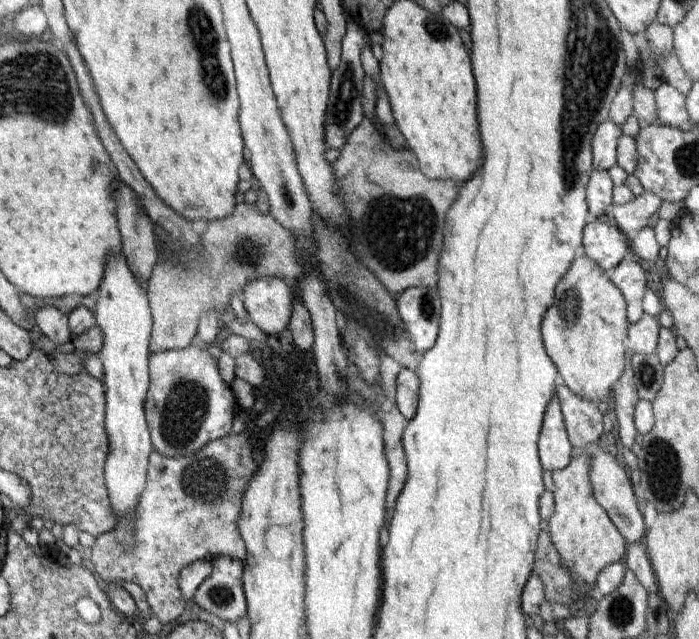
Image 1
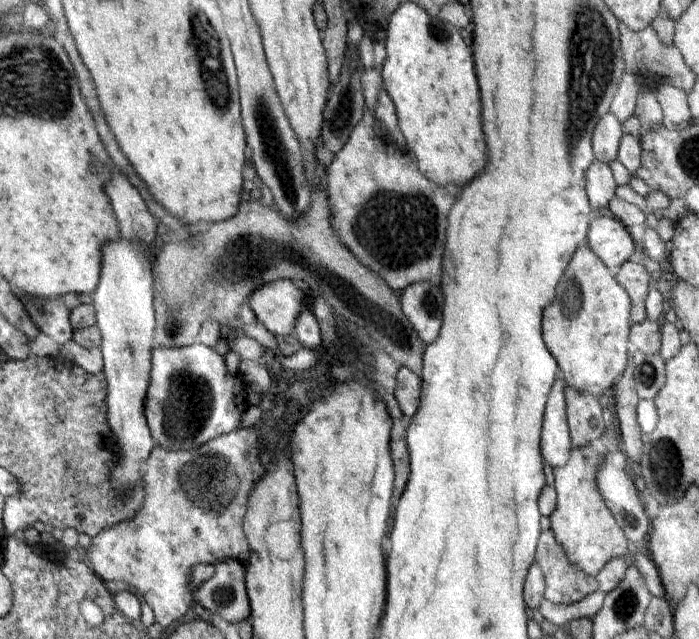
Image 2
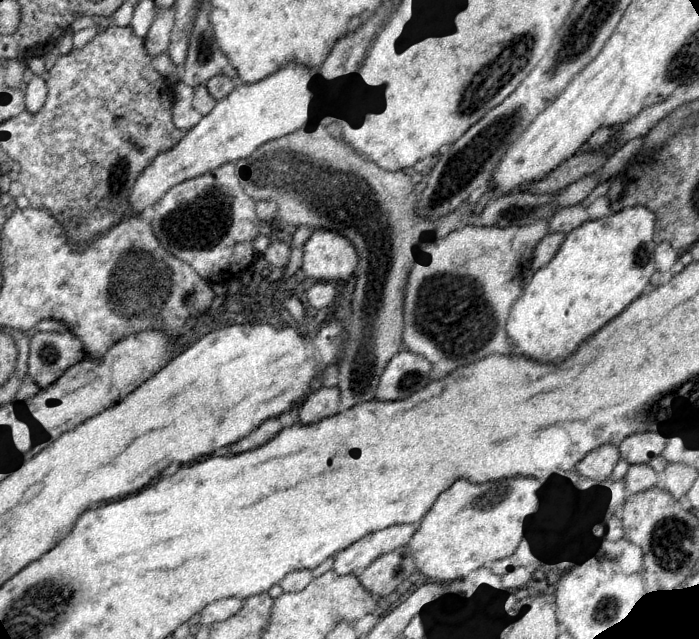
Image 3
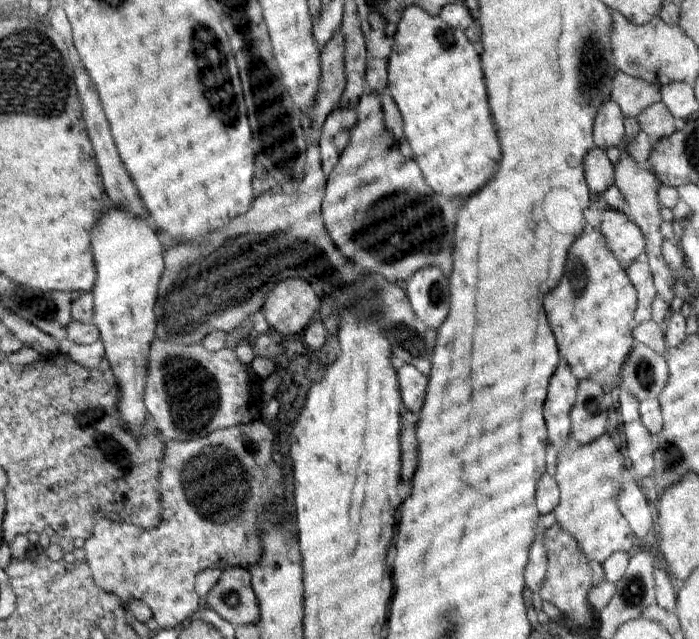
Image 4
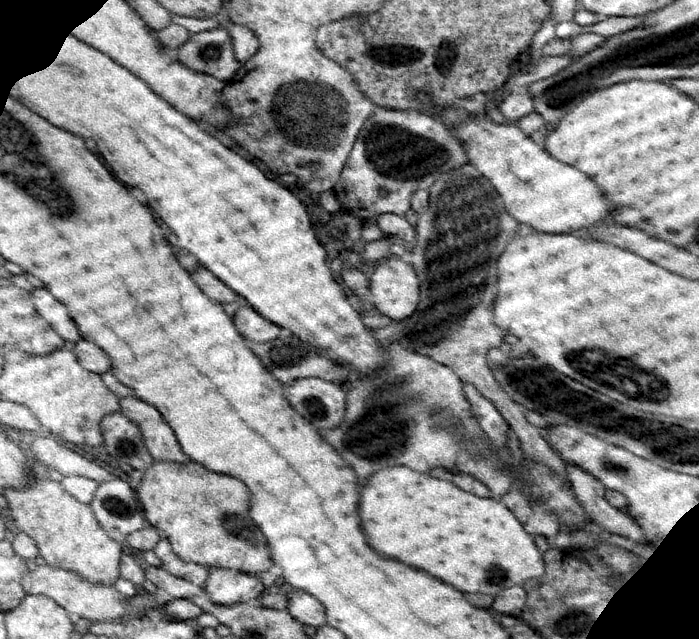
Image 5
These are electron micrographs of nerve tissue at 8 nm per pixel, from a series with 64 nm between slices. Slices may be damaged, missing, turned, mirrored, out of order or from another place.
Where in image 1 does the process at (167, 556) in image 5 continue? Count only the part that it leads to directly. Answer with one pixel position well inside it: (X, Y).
(629, 279)

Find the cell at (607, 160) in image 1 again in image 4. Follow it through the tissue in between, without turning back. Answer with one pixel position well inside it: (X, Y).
(608, 124)

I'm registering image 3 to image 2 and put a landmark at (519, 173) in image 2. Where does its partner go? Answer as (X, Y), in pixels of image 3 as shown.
(562, 391)

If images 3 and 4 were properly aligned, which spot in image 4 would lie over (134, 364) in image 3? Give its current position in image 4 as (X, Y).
(279, 528)

